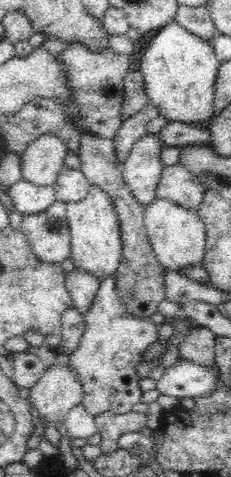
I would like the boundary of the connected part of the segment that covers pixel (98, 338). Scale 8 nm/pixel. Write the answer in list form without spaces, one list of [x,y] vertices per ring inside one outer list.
[[[116,272],[100,280],[100,288],[91,308],[84,315],[86,332],[78,344],[78,348],[69,354],[69,365],[79,374],[83,383],[83,398],[81,403],[85,409],[94,416],[111,411],[114,414],[125,414],[132,411],[133,406],[141,403],[142,390],[140,377],[135,371],[138,362],[144,360],[145,354],[152,345],[158,342],[159,326],[150,317],[130,312],[126,303],[118,296]]]

